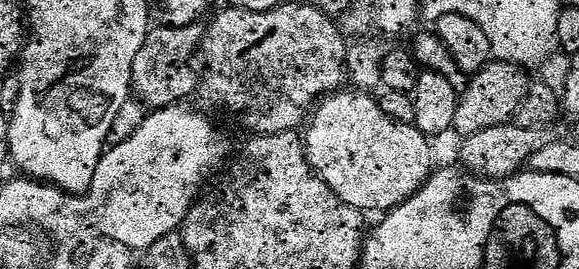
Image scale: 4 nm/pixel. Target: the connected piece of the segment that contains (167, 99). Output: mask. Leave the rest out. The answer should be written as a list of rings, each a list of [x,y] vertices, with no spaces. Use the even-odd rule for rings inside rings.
[[[198,22],[186,23],[184,27],[155,25],[148,30],[131,66],[131,86],[144,108],[154,109],[178,104],[186,100],[183,98],[190,91],[192,94],[196,90],[197,71],[190,67],[190,63],[191,54],[196,54],[200,38],[201,27]]]

